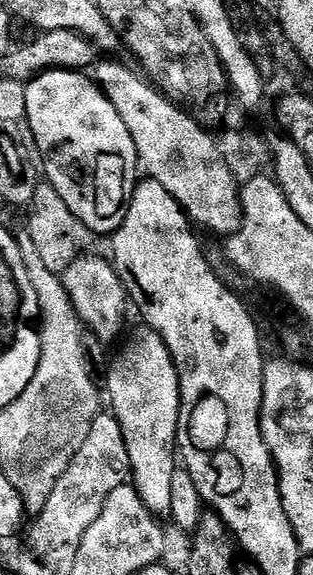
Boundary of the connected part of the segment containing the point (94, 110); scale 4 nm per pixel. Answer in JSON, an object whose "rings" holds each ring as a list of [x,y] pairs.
{"rings":[[[43,71],[25,86],[25,113],[27,114],[25,127],[33,140],[34,150],[41,160],[41,171],[46,182],[50,183],[53,189],[57,189],[57,193],[61,193],[61,201],[65,201],[65,205],[69,205],[73,217],[77,217],[92,236],[104,235],[104,237],[110,237],[114,235],[115,230],[125,221],[129,201],[135,192],[137,182],[135,171],[138,172],[140,166],[137,157],[137,145],[133,145],[133,137],[129,137],[129,129],[125,129],[125,121],[121,121],[121,116],[117,114],[117,109],[113,109],[109,97],[104,93],[102,87],[95,82],[90,74],[81,71]]]}

